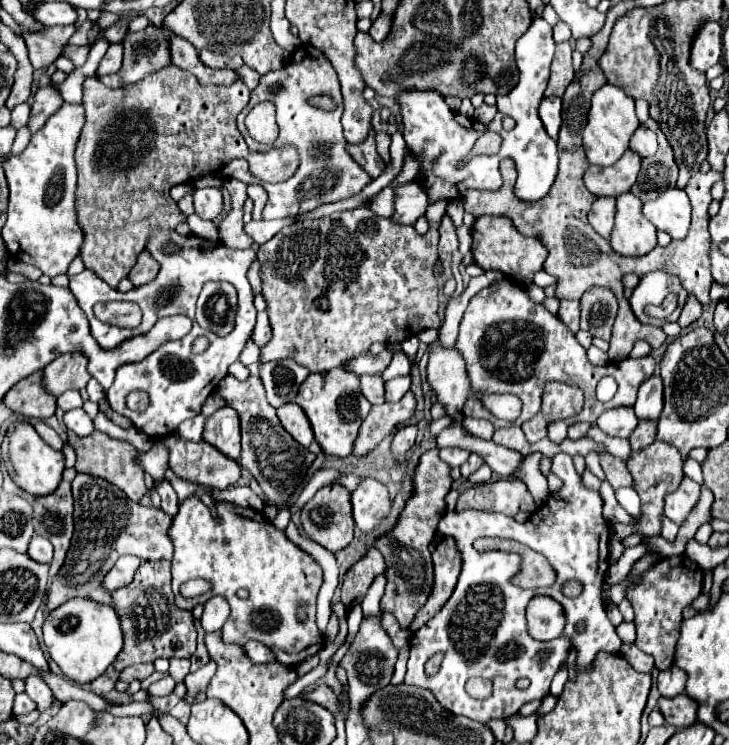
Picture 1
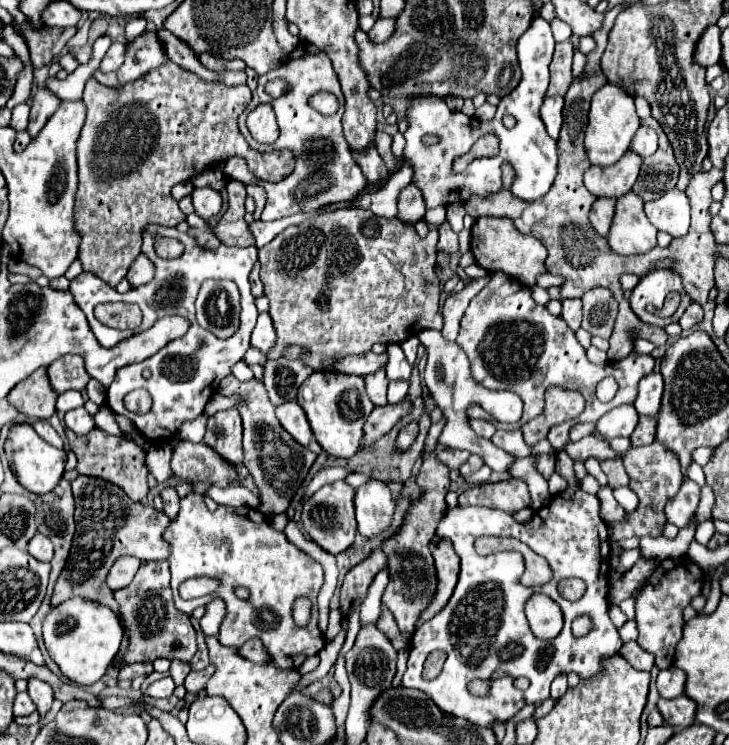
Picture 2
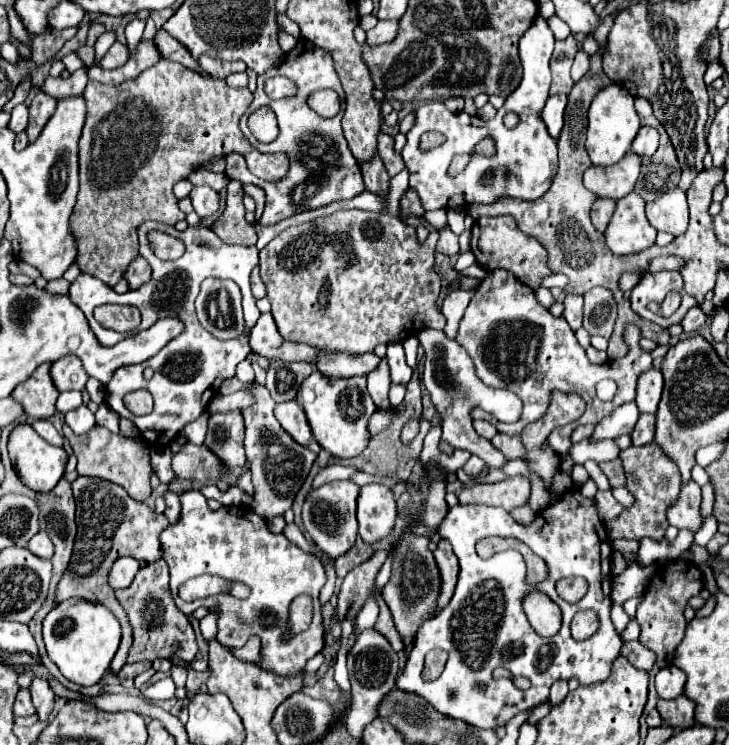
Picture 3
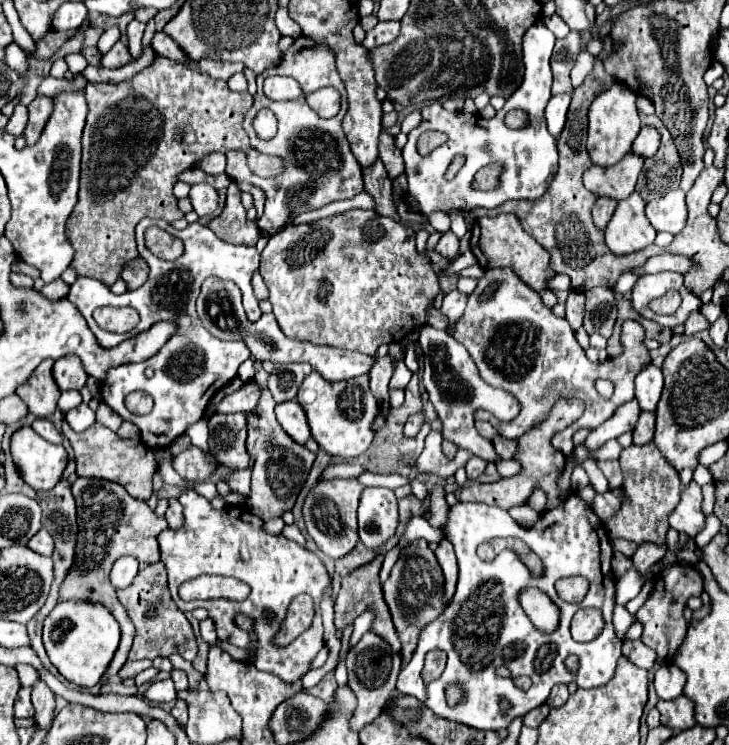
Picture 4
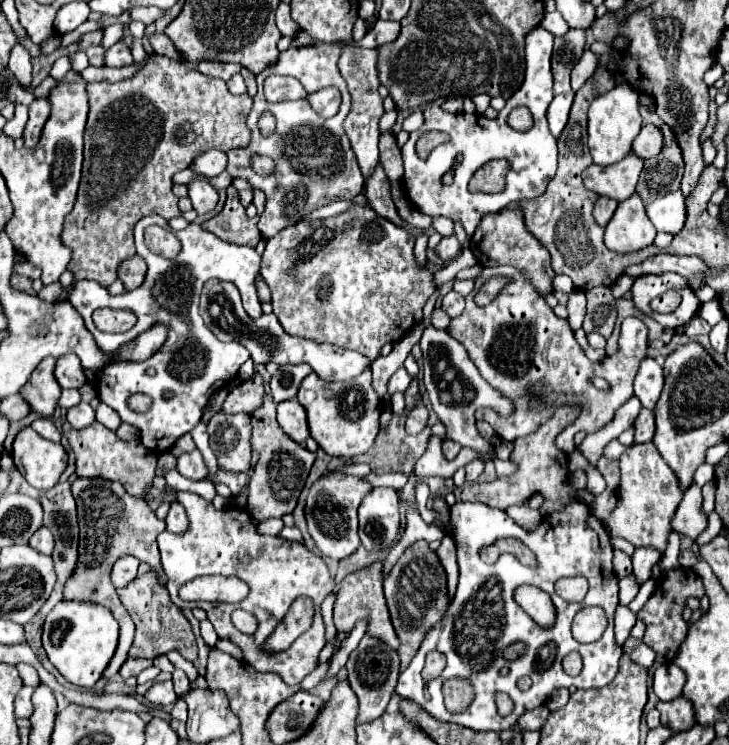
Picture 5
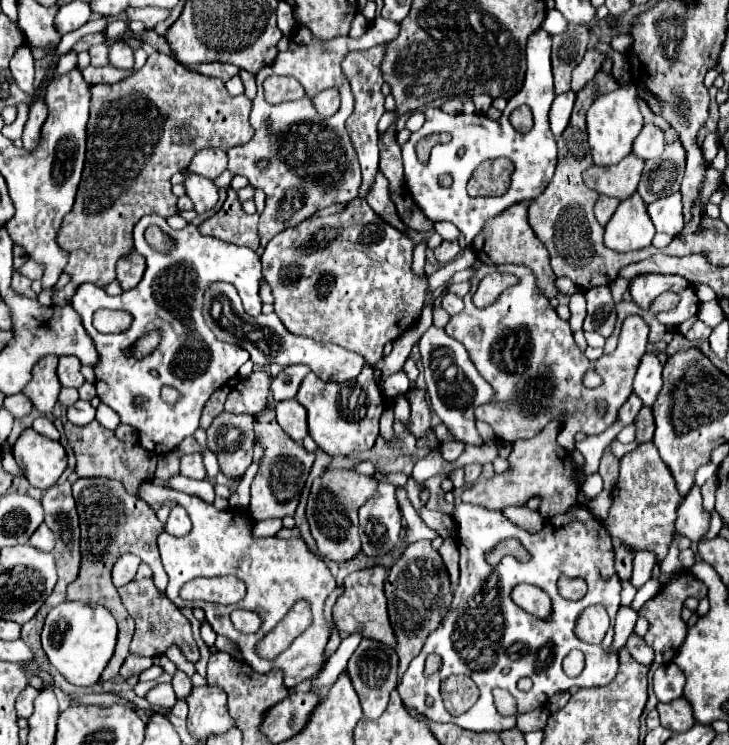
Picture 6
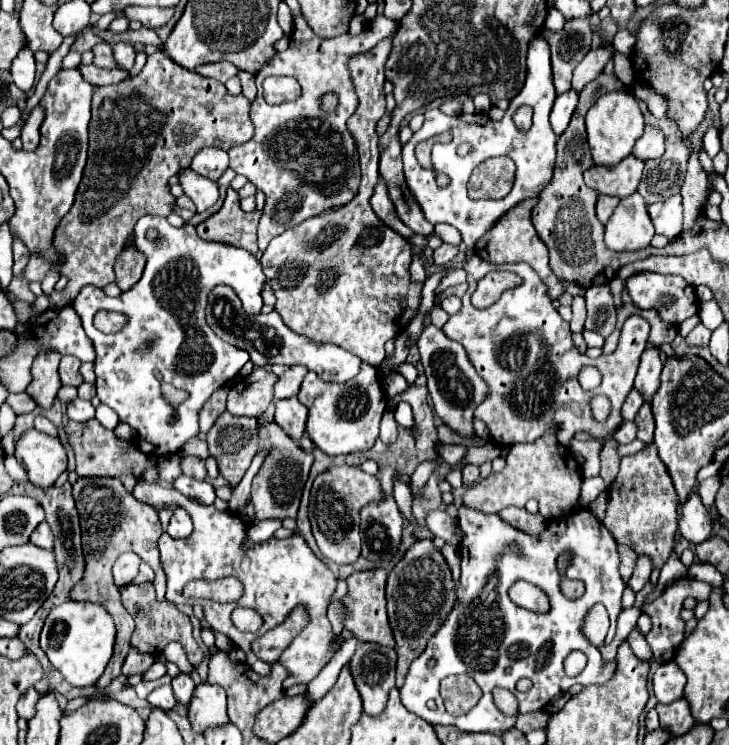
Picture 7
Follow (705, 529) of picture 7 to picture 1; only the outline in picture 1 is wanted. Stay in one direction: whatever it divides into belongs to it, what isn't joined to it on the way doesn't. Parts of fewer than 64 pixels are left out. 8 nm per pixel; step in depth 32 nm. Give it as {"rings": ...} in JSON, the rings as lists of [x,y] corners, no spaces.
{"rings":[[[684,476],[682,484],[678,486],[676,492],[666,496],[666,506],[664,506],[664,514],[678,526],[684,524],[686,516],[692,512],[692,508],[696,506],[700,498],[700,484],[696,484],[694,480],[690,480],[688,476]]]}

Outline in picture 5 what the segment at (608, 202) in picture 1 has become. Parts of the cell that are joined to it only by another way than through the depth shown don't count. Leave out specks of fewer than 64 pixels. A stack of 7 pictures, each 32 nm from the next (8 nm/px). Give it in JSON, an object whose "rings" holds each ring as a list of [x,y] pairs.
{"rings":[[[600,196],[598,202],[594,204],[594,218],[600,226],[606,226],[614,214],[618,206],[618,200],[612,200],[612,198],[606,198],[606,196]]]}

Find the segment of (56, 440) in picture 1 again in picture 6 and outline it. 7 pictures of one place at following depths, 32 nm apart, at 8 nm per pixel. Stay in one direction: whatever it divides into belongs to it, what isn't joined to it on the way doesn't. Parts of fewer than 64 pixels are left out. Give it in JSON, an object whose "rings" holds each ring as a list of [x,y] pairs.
{"rings":[[[40,416],[40,418],[36,418],[36,420],[34,420],[34,430],[36,430],[36,432],[40,432],[40,434],[46,434],[48,438],[54,438],[54,440],[58,440],[58,438],[60,438],[60,434],[58,434],[56,426],[54,426],[46,416]]]}

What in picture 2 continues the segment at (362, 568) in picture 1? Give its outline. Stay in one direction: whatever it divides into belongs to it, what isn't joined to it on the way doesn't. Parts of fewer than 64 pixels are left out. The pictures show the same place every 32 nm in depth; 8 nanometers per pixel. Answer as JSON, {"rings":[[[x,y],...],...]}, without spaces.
{"rings":[[[374,550],[364,562],[356,564],[344,576],[344,582],[342,582],[342,588],[340,588],[342,618],[348,618],[350,612],[364,602],[374,576],[384,568],[384,564],[386,564],[386,554],[382,550]]]}

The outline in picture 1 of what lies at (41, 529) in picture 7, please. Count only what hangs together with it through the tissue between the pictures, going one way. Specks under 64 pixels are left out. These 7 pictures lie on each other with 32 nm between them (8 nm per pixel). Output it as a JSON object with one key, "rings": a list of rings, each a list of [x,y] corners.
{"rings":[[[34,536],[34,538],[30,540],[30,546],[28,546],[28,556],[34,558],[36,562],[48,564],[48,562],[52,560],[50,540],[48,540],[48,538],[42,538],[42,536]]]}

